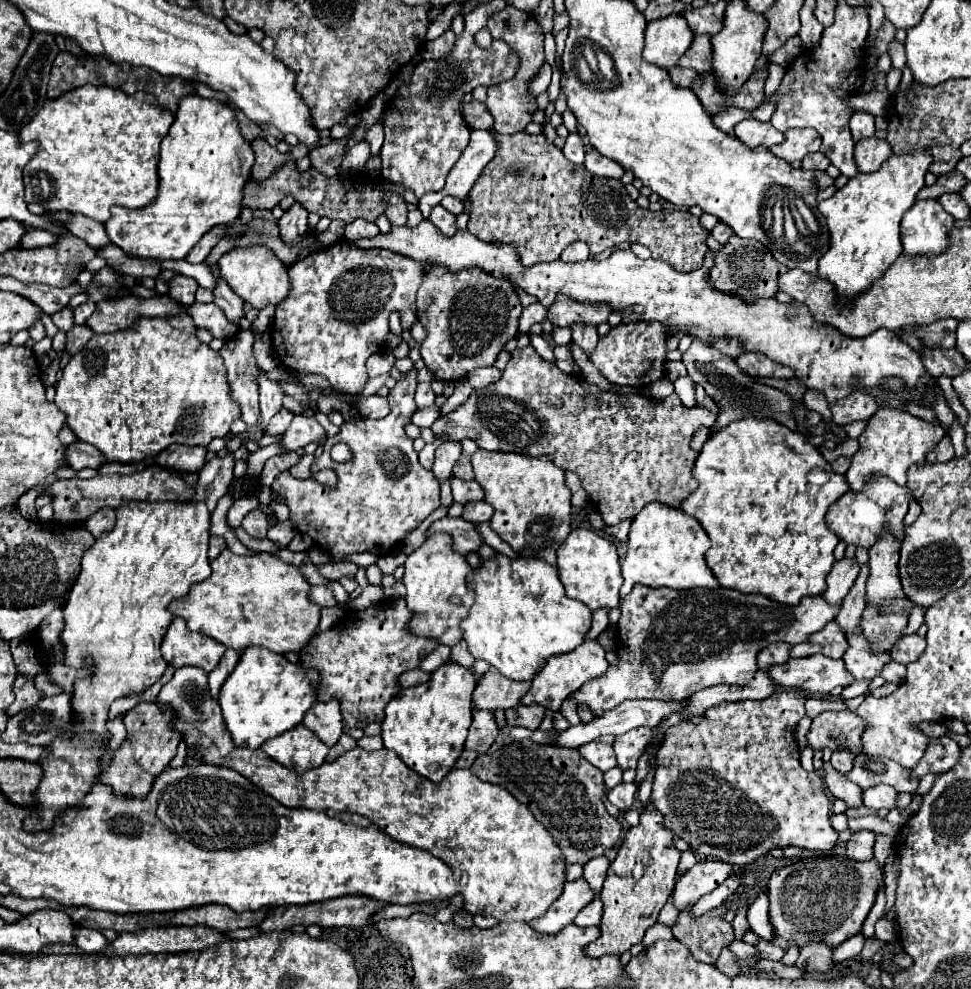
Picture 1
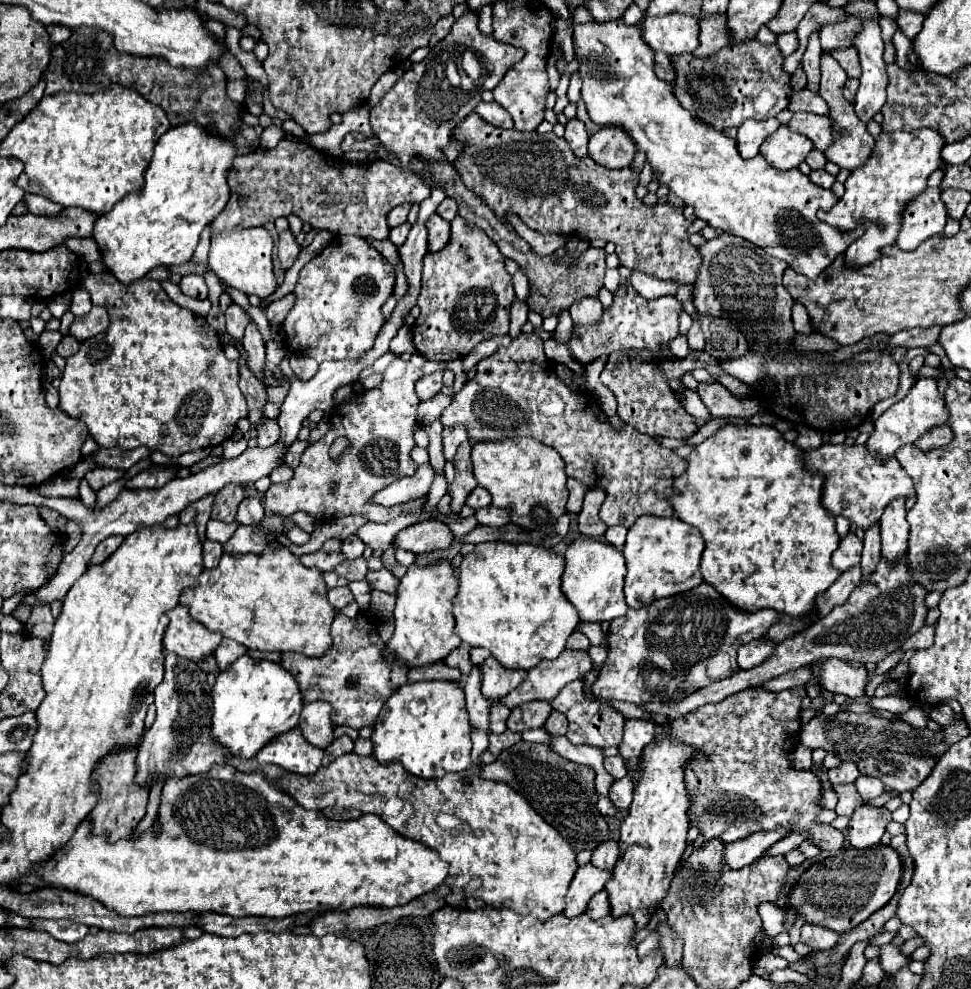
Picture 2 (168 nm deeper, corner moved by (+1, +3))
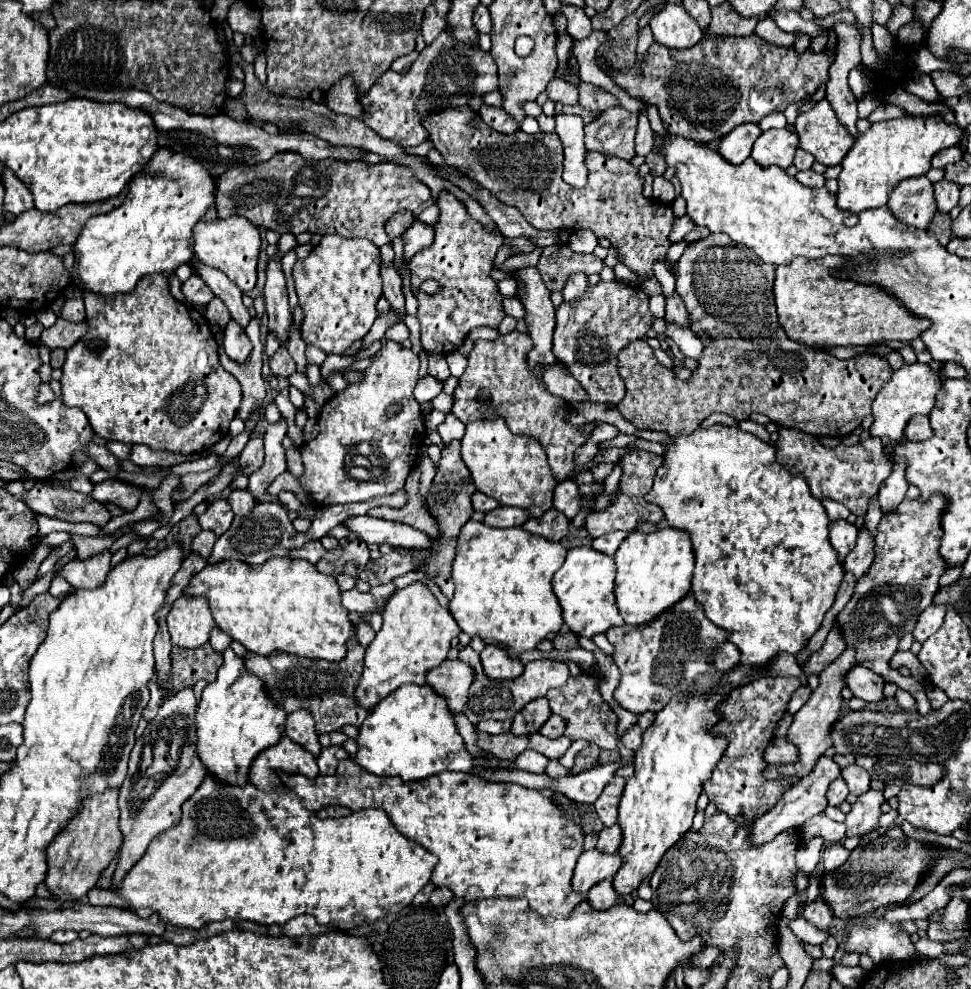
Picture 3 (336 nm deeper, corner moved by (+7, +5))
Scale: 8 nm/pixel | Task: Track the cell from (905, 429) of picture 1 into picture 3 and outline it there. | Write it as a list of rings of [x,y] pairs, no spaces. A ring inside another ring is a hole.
[[[915,362],[915,364],[903,364],[899,370],[893,370],[891,378],[883,384],[883,388],[879,390],[877,398],[873,400],[873,418],[875,418],[875,422],[871,424],[871,436],[881,438],[883,444],[889,444],[889,442],[893,442],[893,440],[899,440],[899,438],[903,436],[905,424],[907,424],[907,420],[909,420],[911,416],[929,414],[929,412],[933,410],[933,406],[935,406],[935,396],[937,396],[937,392],[941,390],[941,384],[943,384],[941,374],[935,372],[935,370],[931,370],[927,364],[919,364],[919,362]]]

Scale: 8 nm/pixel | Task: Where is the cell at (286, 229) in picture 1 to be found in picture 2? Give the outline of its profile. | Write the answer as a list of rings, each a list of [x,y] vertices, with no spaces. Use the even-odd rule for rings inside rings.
[[[291,228],[279,232],[279,244],[277,244],[277,254],[279,254],[279,260],[281,260],[281,268],[283,270],[289,270],[295,262],[295,258],[299,256],[301,252],[301,246],[297,244],[295,240],[295,234],[291,232]]]

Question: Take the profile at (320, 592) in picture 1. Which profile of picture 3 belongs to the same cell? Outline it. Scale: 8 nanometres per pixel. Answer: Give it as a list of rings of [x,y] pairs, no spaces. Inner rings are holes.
[[[349,590],[349,592],[343,592],[341,594],[343,598],[343,606],[349,608],[351,612],[357,612],[357,614],[373,614],[373,612],[381,612],[385,608],[385,604],[375,604],[373,596],[371,594],[363,594],[359,590]]]

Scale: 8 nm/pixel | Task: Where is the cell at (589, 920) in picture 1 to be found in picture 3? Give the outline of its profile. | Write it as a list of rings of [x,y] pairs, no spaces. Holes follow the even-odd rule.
[[[605,878],[589,892],[589,902],[595,910],[607,910],[619,902],[619,894],[613,888],[613,878]]]

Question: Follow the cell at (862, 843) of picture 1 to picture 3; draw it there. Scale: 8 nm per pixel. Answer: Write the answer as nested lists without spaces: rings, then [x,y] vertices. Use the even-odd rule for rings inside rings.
[[[871,788],[865,794],[861,794],[845,820],[847,836],[861,836],[861,834],[867,834],[871,828],[875,828],[875,824],[881,816],[879,806],[883,802],[885,802],[885,798],[883,798],[881,790]]]

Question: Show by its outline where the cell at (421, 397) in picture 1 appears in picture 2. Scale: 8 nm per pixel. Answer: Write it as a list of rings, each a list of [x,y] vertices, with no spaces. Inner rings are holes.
[[[437,370],[437,372],[433,372],[429,376],[423,376],[421,380],[417,380],[415,392],[417,392],[419,400],[429,400],[429,398],[433,398],[441,390],[441,386],[443,386],[441,384],[441,376],[443,376],[443,372]]]

